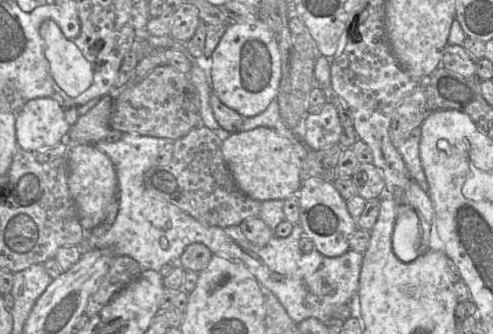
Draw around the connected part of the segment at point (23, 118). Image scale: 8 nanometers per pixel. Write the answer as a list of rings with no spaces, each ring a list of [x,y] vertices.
[[[41,97],[25,102],[16,114],[17,145],[37,152],[57,145],[71,126],[66,108],[55,97]]]

